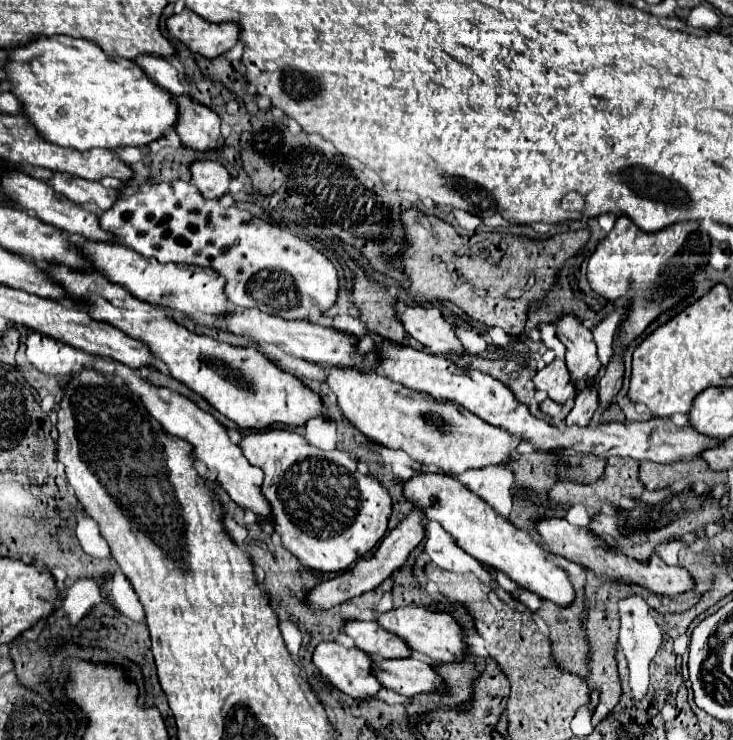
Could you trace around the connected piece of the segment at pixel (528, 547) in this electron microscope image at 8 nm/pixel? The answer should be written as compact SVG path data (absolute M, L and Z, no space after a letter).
M418 470L412 478L404 480L402 492L404 498L414 504L414 508L424 512L428 520L436 520L458 542L458 546L476 560L504 572L516 584L536 592L540 598L552 600L560 606L568 606L574 600L574 588L566 572L546 560L544 550L532 542L532 536L524 530L514 528L482 498L470 492L456 476L450 476L446 472Z

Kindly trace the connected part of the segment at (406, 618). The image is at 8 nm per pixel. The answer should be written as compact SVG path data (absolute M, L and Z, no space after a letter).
M404 606L404 608L394 608L390 612L384 612L384 614L374 610L374 620L384 630L400 636L412 650L430 656L434 662L454 662L454 660L460 660L462 654L466 652L464 630L446 612L434 612L424 606Z

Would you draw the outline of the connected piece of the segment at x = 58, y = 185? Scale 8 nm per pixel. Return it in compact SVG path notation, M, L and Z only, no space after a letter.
M52 172L52 178L48 180L48 184L60 192L64 198L74 200L76 204L94 200L98 204L100 210L108 210L116 198L118 198L118 190L108 190L104 188L100 182L92 182L92 180L84 180L66 172Z

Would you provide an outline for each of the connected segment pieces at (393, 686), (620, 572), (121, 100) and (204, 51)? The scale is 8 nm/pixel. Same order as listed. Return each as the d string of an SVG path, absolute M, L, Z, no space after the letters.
M378 658L372 666L374 676L384 688L404 696L434 692L444 686L444 680L432 670L430 664L414 658Z
M552 518L552 520L540 520L536 530L546 540L550 552L554 552L554 554L558 554L558 556L562 556L570 562L578 562L584 568L590 568L604 578L622 580L622 582L630 582L630 584L640 584L640 586L644 586L644 588L648 588L650 592L656 592L656 594L684 594L686 590L692 588L692 578L684 568L668 566L658 556L652 556L648 562L630 560L626 554L622 554L616 548L610 548L608 544L604 544L604 540L600 536L596 536L590 528L580 528L580 526L574 526L566 520Z
M38 36L28 44L6 50L8 60L4 70L10 76L10 92L22 102L22 112L34 124L38 136L44 140L76 148L80 152L90 148L120 148L144 146L174 128L176 104L170 92L156 86L134 62L126 58L110 58L94 42L72 36Z
M190 10L172 14L166 20L170 36L180 40L192 54L216 58L238 42L238 26L232 22L212 24Z

